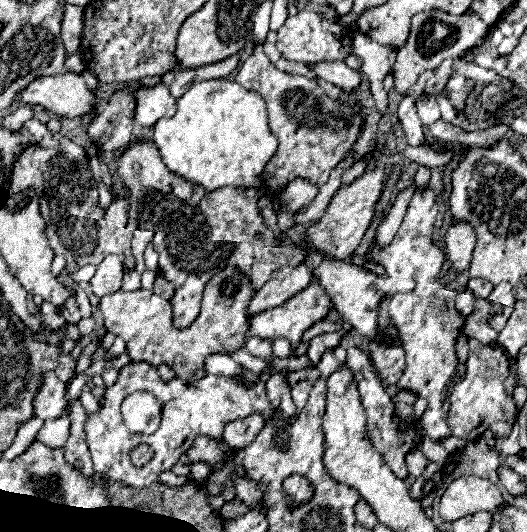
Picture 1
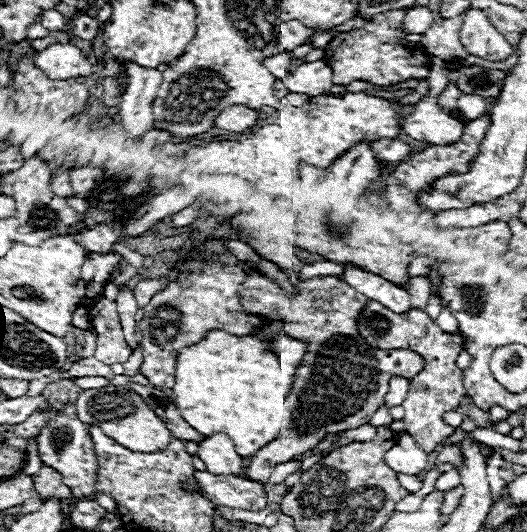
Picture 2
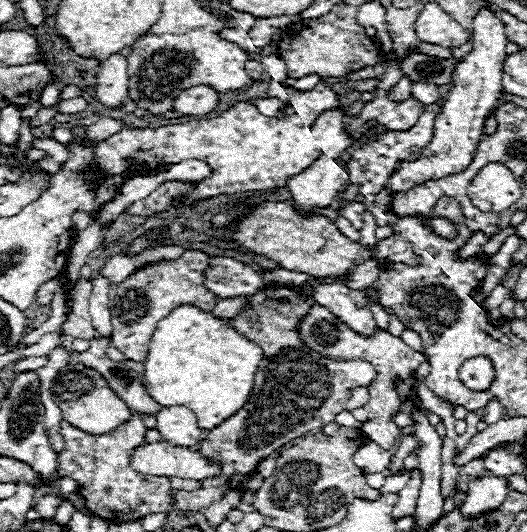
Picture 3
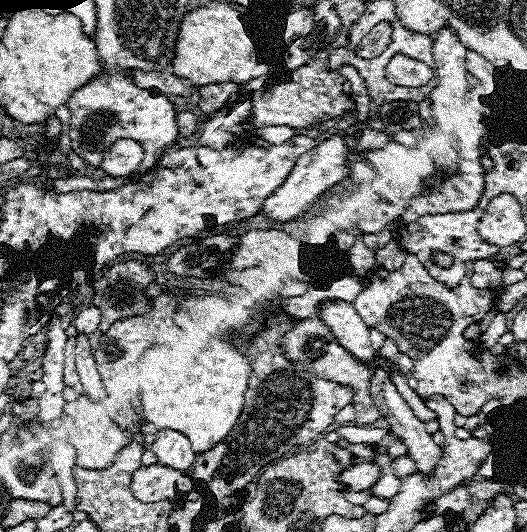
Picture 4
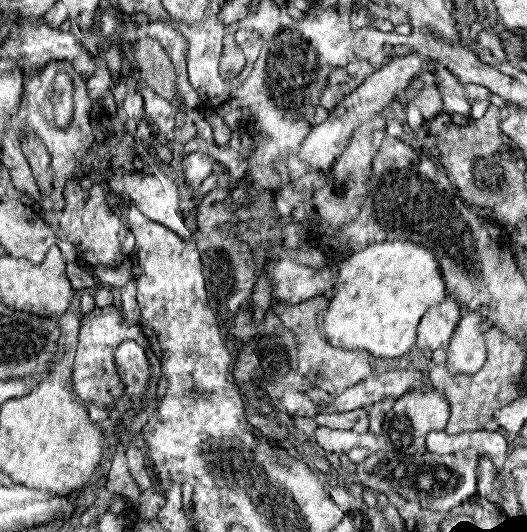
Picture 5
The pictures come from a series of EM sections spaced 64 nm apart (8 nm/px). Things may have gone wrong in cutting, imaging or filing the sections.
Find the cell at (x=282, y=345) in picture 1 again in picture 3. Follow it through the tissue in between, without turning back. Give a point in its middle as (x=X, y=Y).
(x=360, y=277)

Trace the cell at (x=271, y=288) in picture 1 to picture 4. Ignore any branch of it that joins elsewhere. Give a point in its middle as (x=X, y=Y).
(x=348, y=329)

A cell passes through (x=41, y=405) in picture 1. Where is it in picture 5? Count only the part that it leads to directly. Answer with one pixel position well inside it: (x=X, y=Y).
(x=520, y=9)

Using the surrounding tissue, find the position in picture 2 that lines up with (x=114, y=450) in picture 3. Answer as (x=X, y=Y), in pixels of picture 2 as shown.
(x=153, y=469)

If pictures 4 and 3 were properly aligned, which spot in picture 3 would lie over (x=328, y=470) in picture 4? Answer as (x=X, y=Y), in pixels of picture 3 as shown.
(x=351, y=452)

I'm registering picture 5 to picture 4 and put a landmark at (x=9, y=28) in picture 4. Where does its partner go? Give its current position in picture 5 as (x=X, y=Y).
(x=9, y=473)

